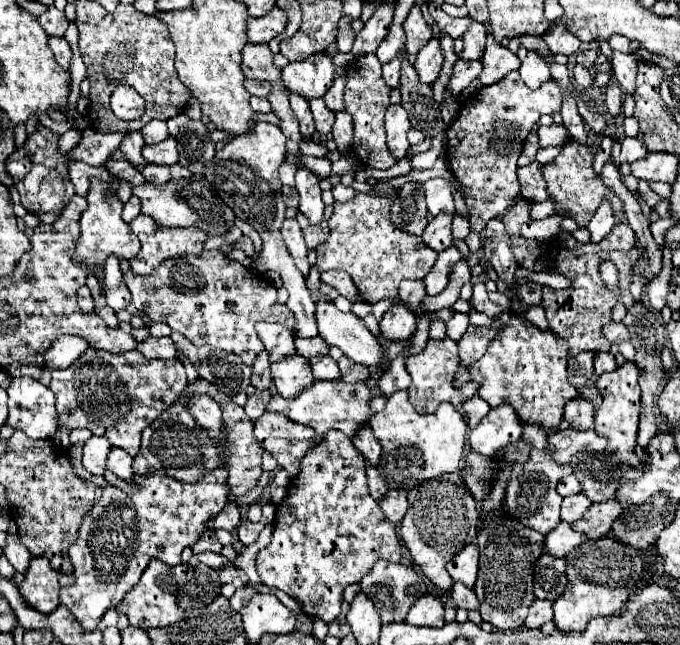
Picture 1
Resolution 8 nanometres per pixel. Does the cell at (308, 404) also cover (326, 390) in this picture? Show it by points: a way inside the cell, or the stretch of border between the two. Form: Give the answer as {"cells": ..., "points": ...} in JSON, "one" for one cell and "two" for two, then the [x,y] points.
{"cells":"one","points":[[315,395]]}

